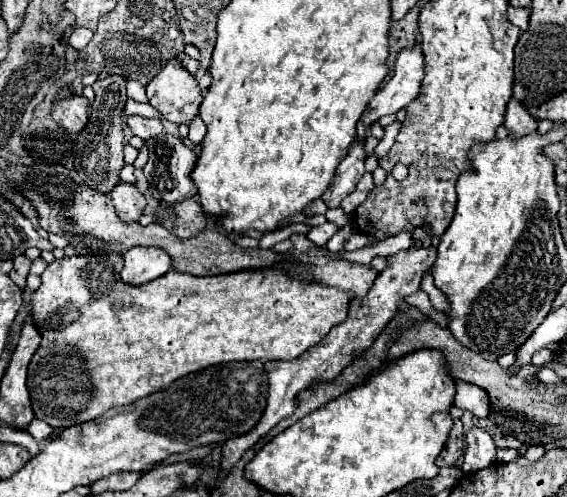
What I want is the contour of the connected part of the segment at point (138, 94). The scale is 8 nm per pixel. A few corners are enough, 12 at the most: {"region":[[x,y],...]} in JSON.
{"region":[[128,81],[128,97],[146,103],[146,91],[138,81]]}

